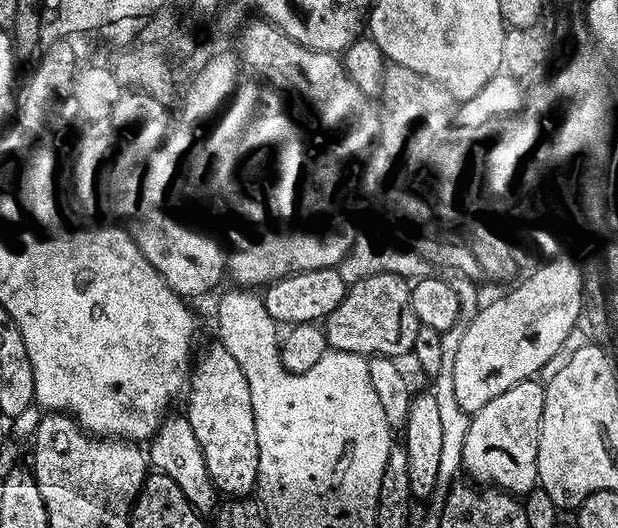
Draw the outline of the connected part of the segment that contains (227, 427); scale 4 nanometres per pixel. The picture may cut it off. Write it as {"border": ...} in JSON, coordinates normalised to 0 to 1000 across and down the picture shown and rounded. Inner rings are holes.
{"border":[[[356,646],[345,652],[317,674],[303,718],[303,748],[306,765],[296,778],[298,792],[309,797],[309,813],[316,813],[316,828],[322,833],[322,850],[328,850],[328,873],[335,873],[335,896],[345,905],[345,919],[364,941],[396,941],[416,920],[419,896],[419,835],[413,828],[413,782],[406,767],[406,737],[400,729],[400,714],[393,714],[393,699],[387,699],[387,684],[367,669]]]}

